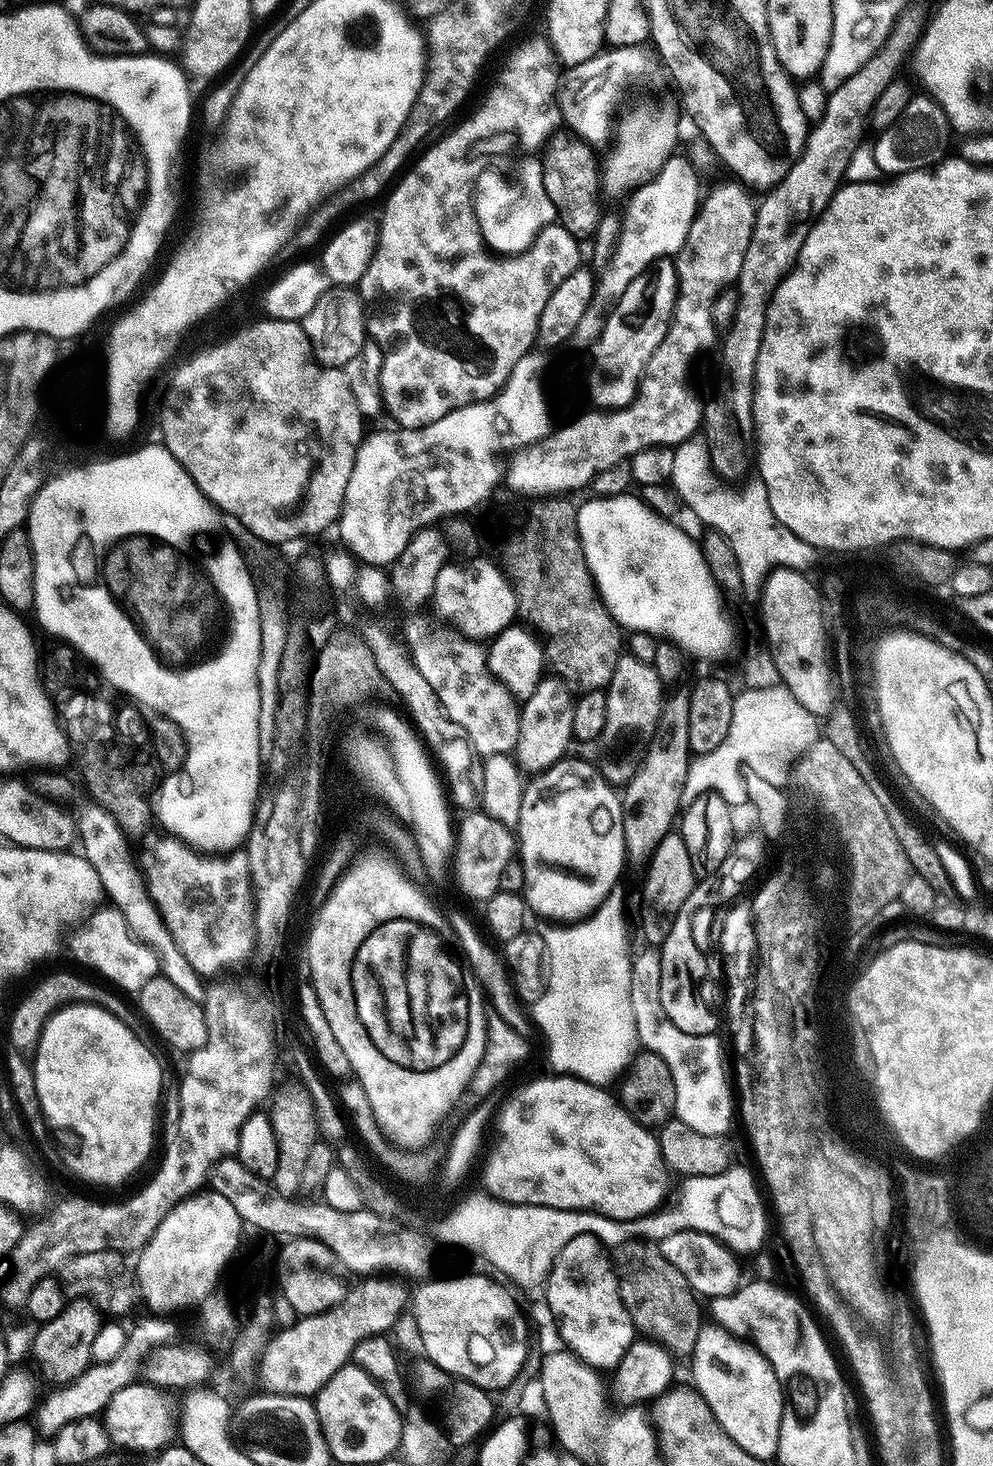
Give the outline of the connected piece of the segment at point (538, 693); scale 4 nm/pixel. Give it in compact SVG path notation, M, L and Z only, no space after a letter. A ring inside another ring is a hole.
M541 679L534 694L530 694L530 698L523 701L520 708L520 729L514 749L514 759L525 773L547 773L548 769L565 759L564 751L567 750L568 743L573 743L574 740L572 734L574 696L571 696L573 693L566 684L551 679Z

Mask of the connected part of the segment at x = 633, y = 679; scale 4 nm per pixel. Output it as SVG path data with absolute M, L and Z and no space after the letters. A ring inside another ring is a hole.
M629 654L621 655L618 666L614 670L612 680L606 689L606 716L605 725L602 726L600 737L595 741L596 765L595 771L606 783L613 786L627 786L643 766L647 756L648 747L655 736L659 718L663 714L666 701L665 685L660 683L658 674L652 669L651 664L639 661Z

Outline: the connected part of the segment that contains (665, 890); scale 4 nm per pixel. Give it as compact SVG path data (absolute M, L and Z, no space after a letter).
M668 831L662 837L652 852L646 871L648 880L644 888L644 916L648 922L644 926L644 934L649 945L659 946L670 934L675 916L698 883L696 871L690 862L690 850L686 850L686 842L680 837L679 831Z

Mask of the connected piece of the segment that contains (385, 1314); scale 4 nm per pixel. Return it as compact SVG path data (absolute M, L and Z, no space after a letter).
M364 1278L361 1284L356 1284L344 1293L344 1302L325 1312L323 1316L305 1316L297 1319L296 1324L277 1331L272 1336L275 1343L268 1349L268 1356L264 1361L264 1379L268 1380L273 1388L278 1388L278 1396L302 1396L315 1397L317 1392L330 1382L334 1374L344 1367L352 1359L352 1350L362 1338L366 1336L379 1336L392 1330L406 1308L406 1296L404 1300L404 1288L400 1284L391 1284L388 1280L372 1280L376 1278Z

